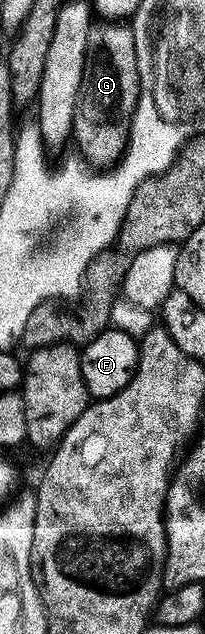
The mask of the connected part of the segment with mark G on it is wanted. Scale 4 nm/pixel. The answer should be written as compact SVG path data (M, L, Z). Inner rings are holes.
M94 21L88 29L90 50L84 65L80 97L74 114L73 142L91 164L113 165L122 158L130 137L130 120L141 92L133 29L126 21Z

